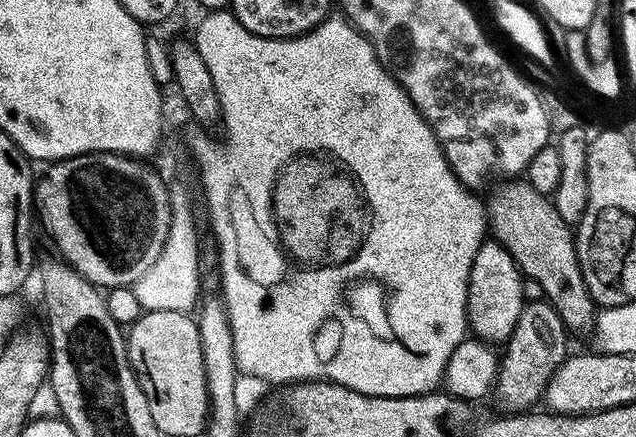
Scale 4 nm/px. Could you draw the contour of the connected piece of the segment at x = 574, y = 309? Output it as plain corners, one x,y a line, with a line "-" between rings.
527,179
505,181
508,182
498,186
486,201
486,225
491,236
510,251
525,278
538,281
544,299
554,307
559,322
574,331
587,332
594,323
596,304
577,263
573,226
558,215
551,196
534,191

